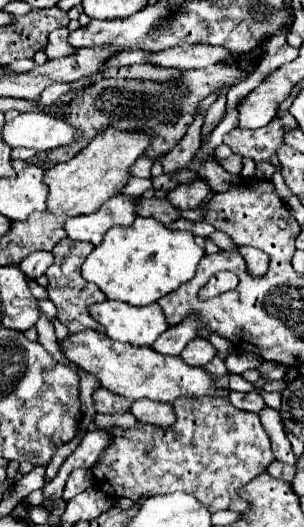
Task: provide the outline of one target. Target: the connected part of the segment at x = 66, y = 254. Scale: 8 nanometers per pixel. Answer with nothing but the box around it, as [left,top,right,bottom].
[47,239,105,333]

